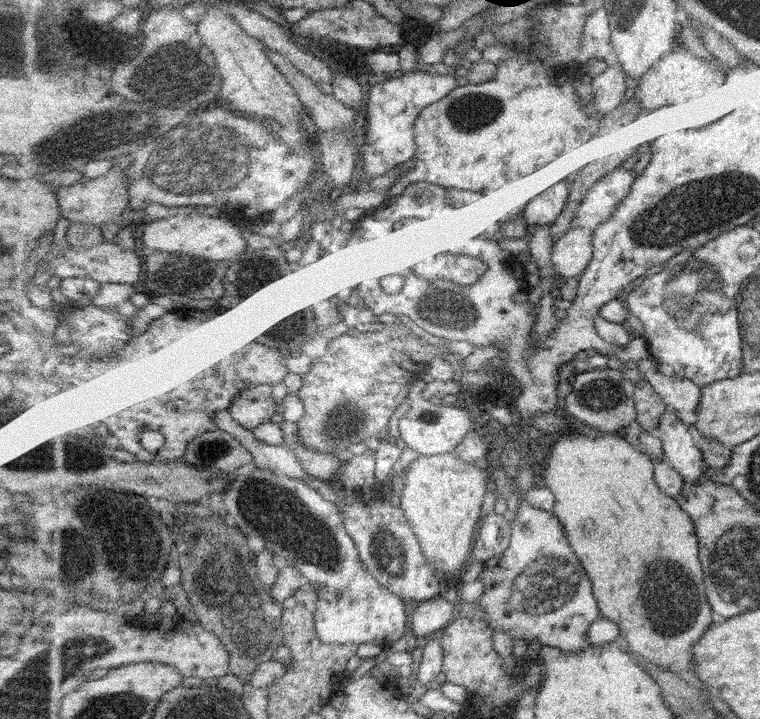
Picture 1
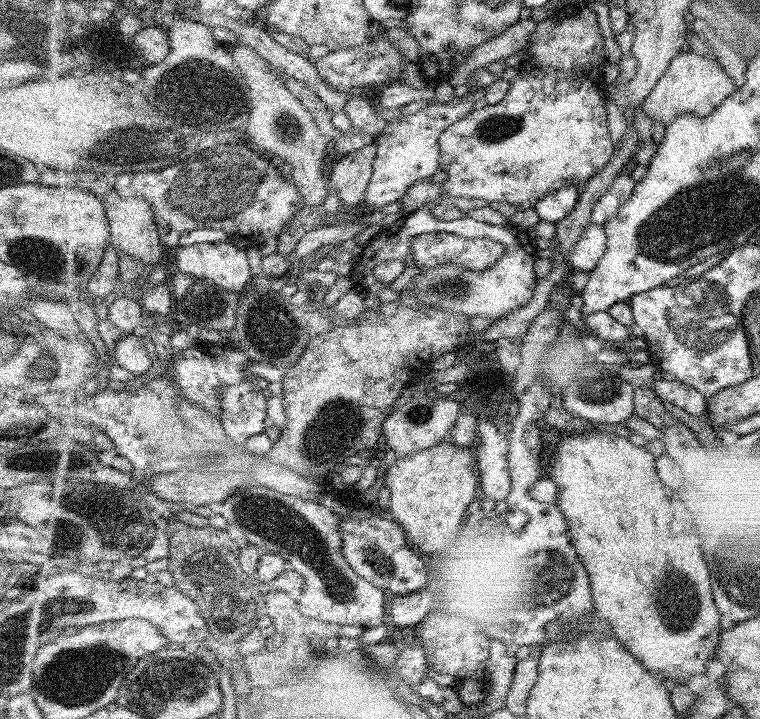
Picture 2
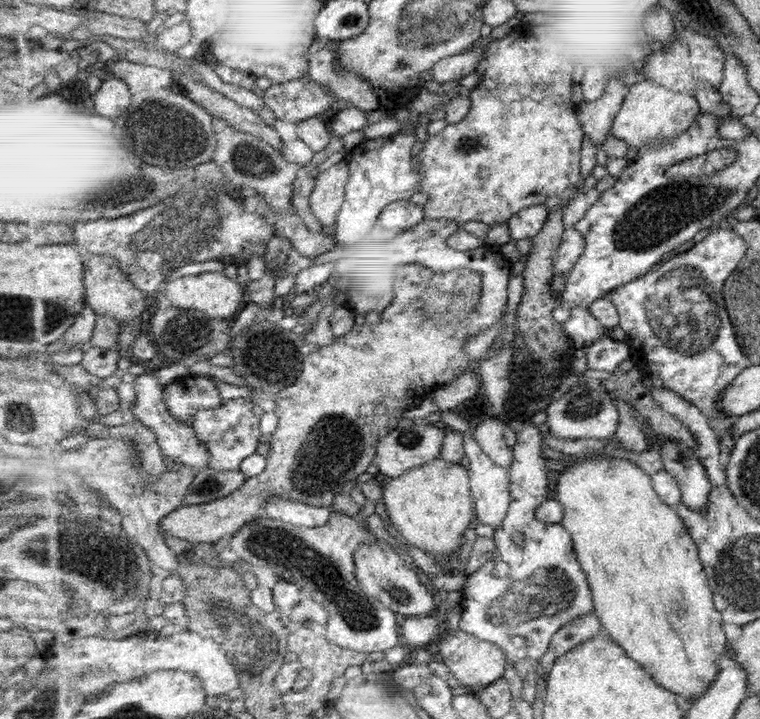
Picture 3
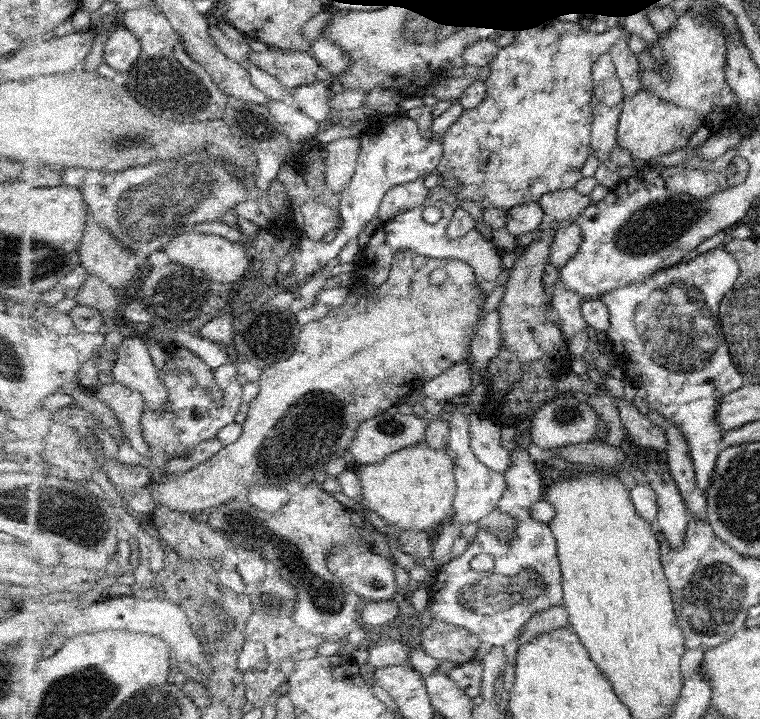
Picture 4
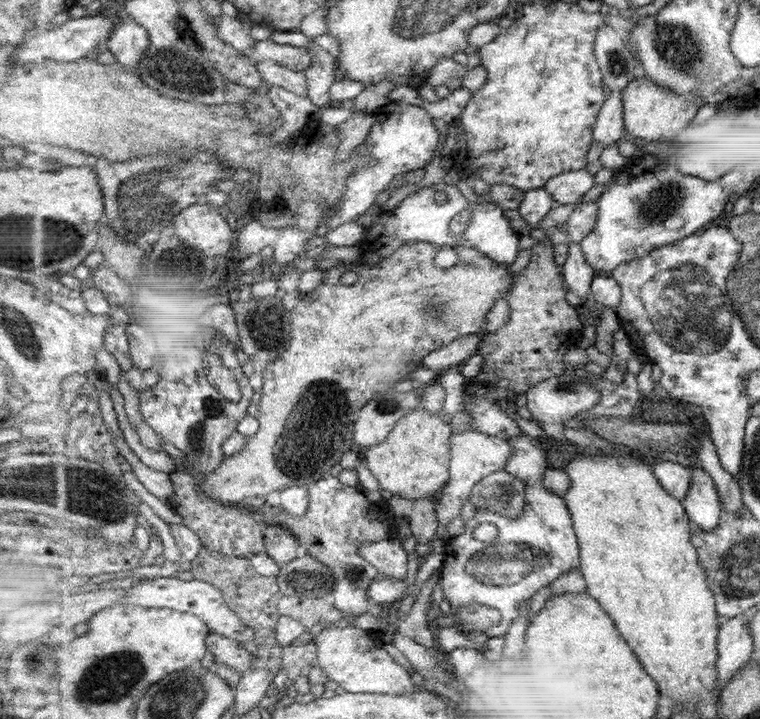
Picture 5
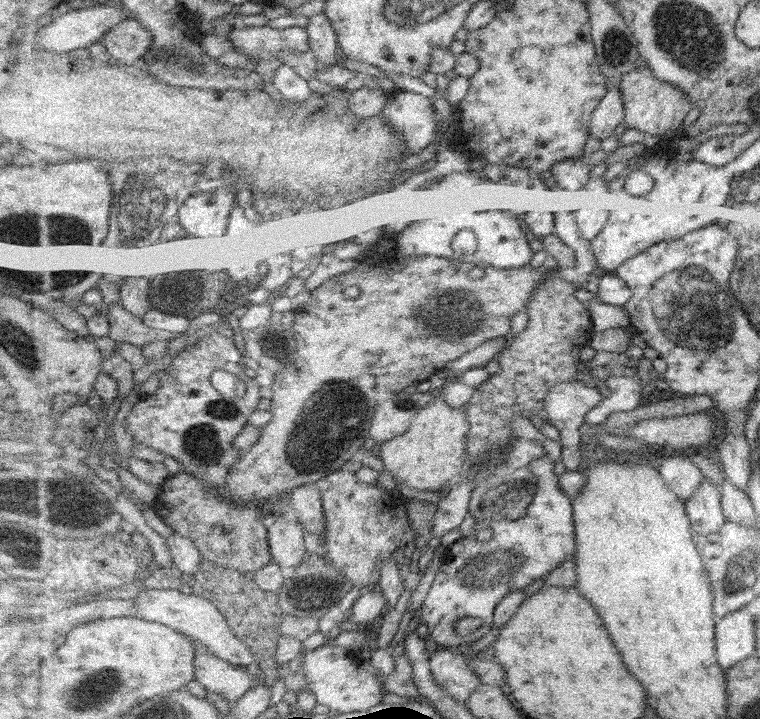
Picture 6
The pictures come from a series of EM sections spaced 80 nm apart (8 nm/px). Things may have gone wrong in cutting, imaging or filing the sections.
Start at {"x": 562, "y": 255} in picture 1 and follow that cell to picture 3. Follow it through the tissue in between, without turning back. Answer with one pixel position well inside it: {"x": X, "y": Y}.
{"x": 574, "y": 246}

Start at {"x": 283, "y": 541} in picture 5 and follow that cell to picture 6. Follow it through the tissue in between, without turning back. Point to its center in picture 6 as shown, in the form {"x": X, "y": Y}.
{"x": 288, "y": 545}

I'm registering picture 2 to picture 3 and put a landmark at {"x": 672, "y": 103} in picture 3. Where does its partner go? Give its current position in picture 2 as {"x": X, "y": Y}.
{"x": 703, "y": 83}

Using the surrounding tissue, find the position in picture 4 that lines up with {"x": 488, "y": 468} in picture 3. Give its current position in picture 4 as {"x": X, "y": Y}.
{"x": 477, "y": 466}

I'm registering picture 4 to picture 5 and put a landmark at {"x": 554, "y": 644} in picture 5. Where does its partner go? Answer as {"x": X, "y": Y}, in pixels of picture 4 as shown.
{"x": 531, "y": 669}

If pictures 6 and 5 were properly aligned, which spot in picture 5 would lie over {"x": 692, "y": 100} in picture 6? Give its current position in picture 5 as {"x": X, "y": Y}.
{"x": 685, "y": 116}

